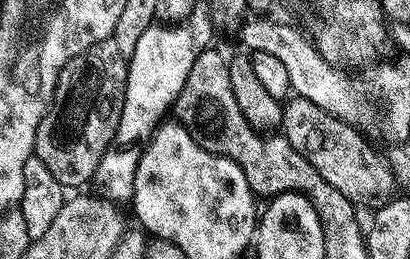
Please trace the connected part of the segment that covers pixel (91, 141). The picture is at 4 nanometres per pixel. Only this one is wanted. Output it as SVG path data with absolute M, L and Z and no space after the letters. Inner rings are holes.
M112 37L93 43L81 55L65 62L65 68L57 78L57 88L33 146L35 158L51 169L51 177L66 189L81 189L92 180L99 161L113 146L121 110L125 100L125 82L129 64L127 57L119 53Z

